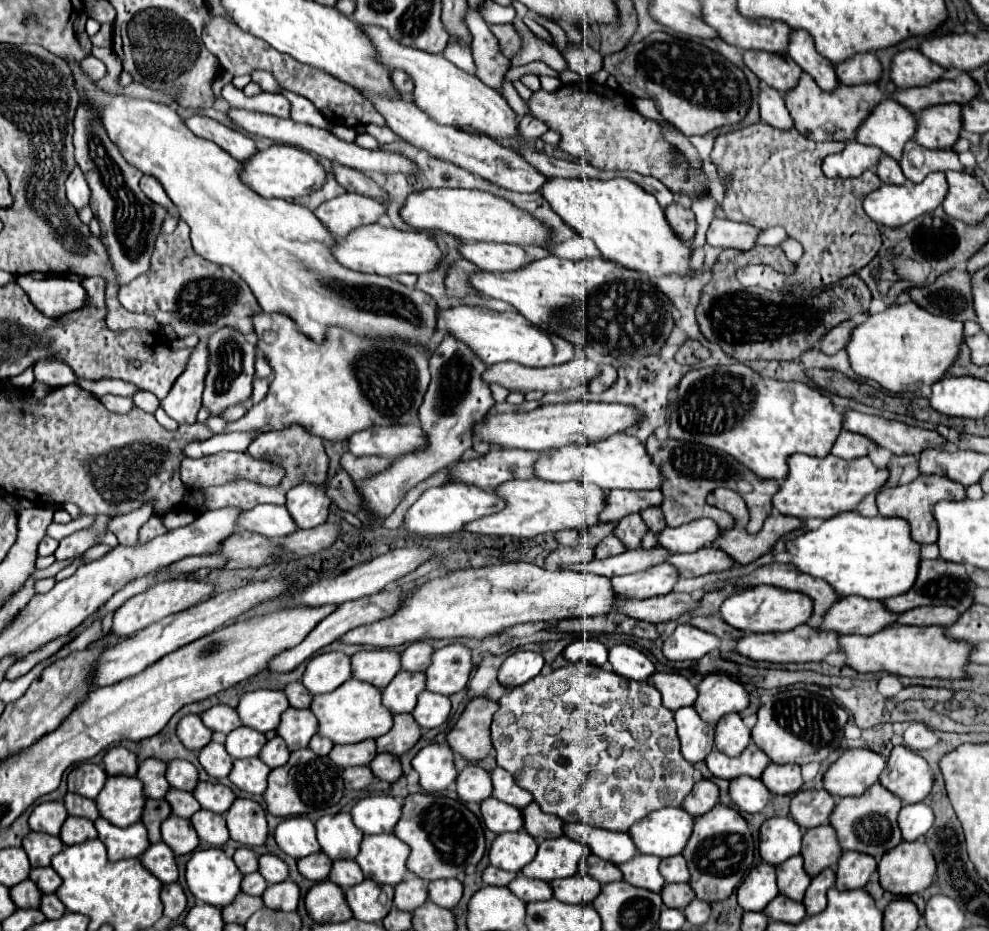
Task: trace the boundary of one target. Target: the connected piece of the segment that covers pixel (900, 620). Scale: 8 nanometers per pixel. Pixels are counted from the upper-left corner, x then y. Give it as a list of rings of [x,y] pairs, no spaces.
[[[919,606],[897,616],[897,624],[911,626],[949,626],[957,620],[959,612],[951,606]]]

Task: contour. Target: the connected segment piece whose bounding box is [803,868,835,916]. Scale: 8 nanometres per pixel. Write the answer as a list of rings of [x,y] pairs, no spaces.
[[[831,868],[823,870],[819,876],[811,880],[811,886],[807,888],[807,894],[803,898],[803,904],[807,908],[807,914],[819,914],[827,906],[827,890],[835,886],[835,872]]]

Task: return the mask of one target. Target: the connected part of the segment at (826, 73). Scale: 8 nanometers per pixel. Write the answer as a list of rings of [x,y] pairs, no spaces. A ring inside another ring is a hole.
[[[791,30],[791,42],[787,44],[787,56],[793,58],[807,74],[819,82],[819,88],[833,90],[839,82],[833,64],[815,50],[813,38],[803,30]]]

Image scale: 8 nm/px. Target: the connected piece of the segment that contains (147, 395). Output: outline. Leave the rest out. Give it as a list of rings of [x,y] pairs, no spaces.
[[[135,392],[135,396],[131,396],[131,400],[133,400],[133,404],[135,406],[139,406],[139,408],[143,408],[145,412],[155,412],[155,408],[159,406],[159,400],[155,398],[155,394],[151,394],[151,392]]]

